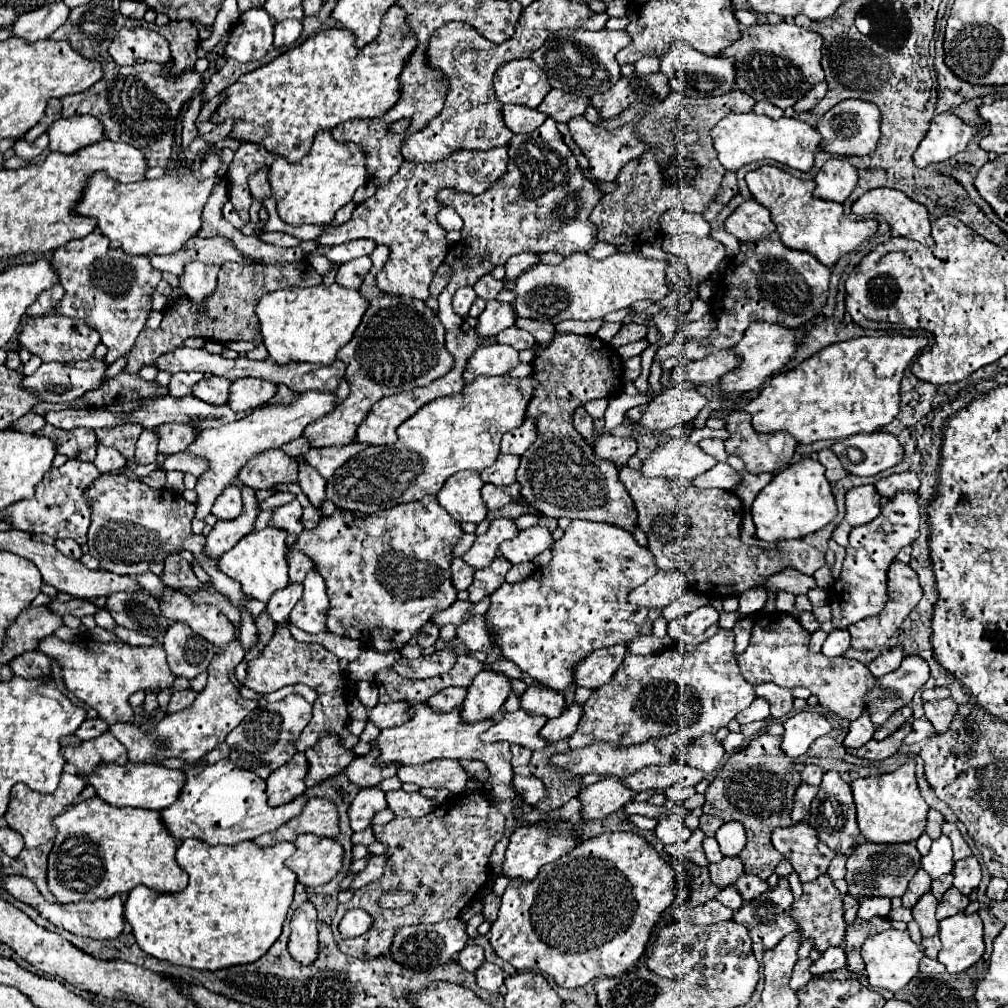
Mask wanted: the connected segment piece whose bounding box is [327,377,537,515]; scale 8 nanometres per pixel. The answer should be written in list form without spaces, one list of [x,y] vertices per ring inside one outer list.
[[[475,377],[457,395],[423,405],[397,429],[397,441],[389,447],[367,447],[351,457],[327,479],[327,499],[339,509],[377,513],[393,505],[437,495],[443,483],[457,471],[481,471],[499,455],[501,435],[523,423],[527,403],[537,381],[531,377]]]

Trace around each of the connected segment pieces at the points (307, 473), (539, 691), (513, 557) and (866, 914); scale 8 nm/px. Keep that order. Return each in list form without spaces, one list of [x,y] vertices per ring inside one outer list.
[[[299,459],[299,461],[301,461],[301,465],[299,465],[301,467],[299,469],[299,485],[301,485],[301,491],[307,495],[307,499],[311,501],[311,505],[317,511],[321,511],[321,505],[325,501],[325,479],[313,467],[305,465],[303,459]]]
[[[531,685],[521,695],[521,709],[529,715],[543,715],[547,719],[559,717],[565,709],[565,699],[561,693],[545,689],[541,685]]]
[[[537,525],[537,527],[529,527],[519,531],[519,535],[511,541],[505,541],[499,545],[499,555],[505,557],[509,563],[525,563],[531,561],[533,557],[537,557],[539,553],[543,553],[549,545],[553,543],[551,533]]]
[[[865,897],[859,901],[857,917],[873,919],[873,917],[887,917],[891,911],[891,901],[885,897]]]

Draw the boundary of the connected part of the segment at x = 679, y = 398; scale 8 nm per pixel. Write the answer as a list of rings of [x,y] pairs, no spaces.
[[[669,387],[651,399],[647,411],[639,419],[639,425],[649,431],[665,431],[669,427],[689,425],[705,403],[707,399],[695,389]]]

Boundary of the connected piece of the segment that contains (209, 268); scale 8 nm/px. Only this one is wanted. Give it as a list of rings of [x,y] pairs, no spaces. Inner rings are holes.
[[[193,261],[185,265],[185,273],[179,277],[179,287],[187,293],[189,299],[201,303],[211,295],[211,291],[215,291],[217,273],[219,273],[219,265],[205,265]]]

